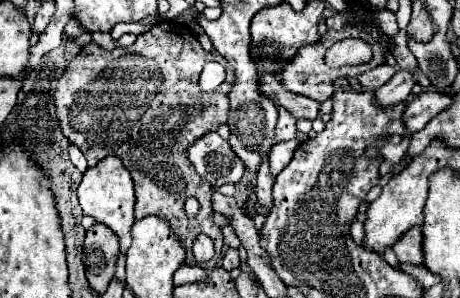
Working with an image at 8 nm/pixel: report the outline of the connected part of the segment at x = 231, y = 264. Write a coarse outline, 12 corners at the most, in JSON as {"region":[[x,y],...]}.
{"region":[[227,249],[221,265],[225,271],[239,267],[239,251]]}

